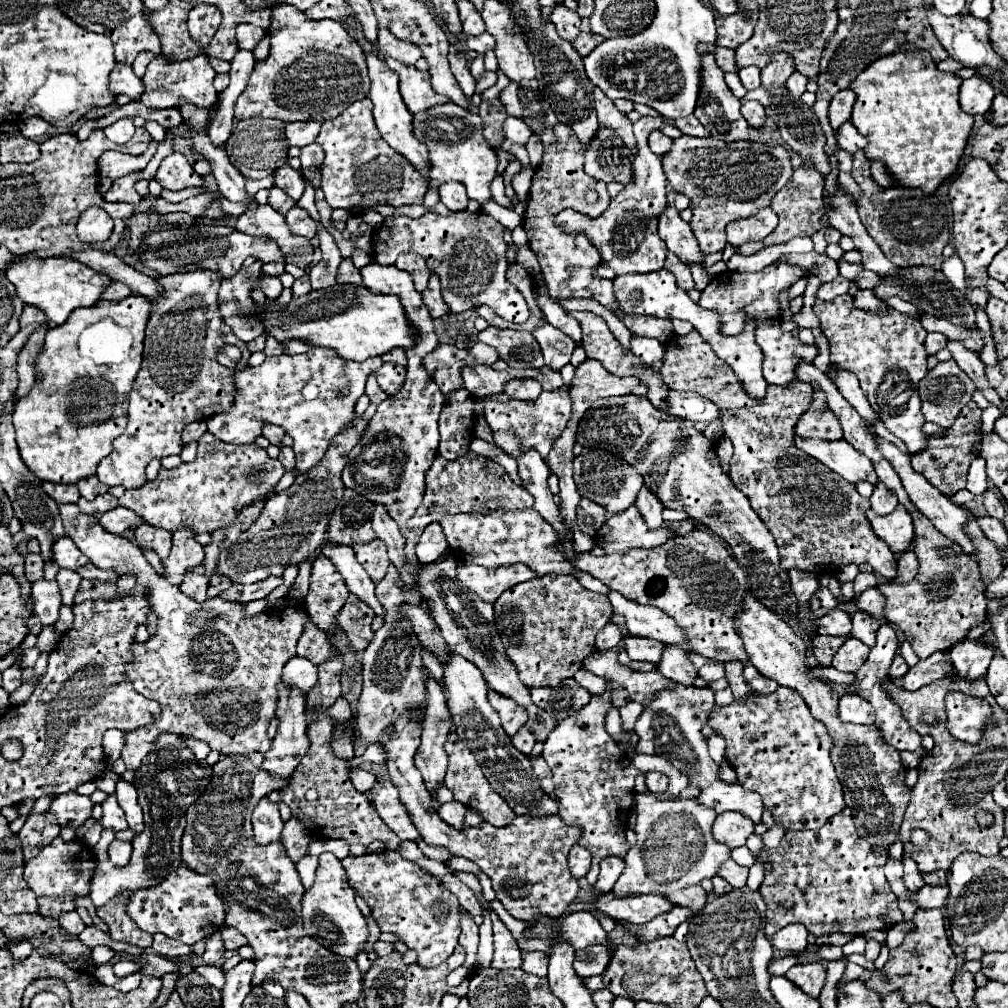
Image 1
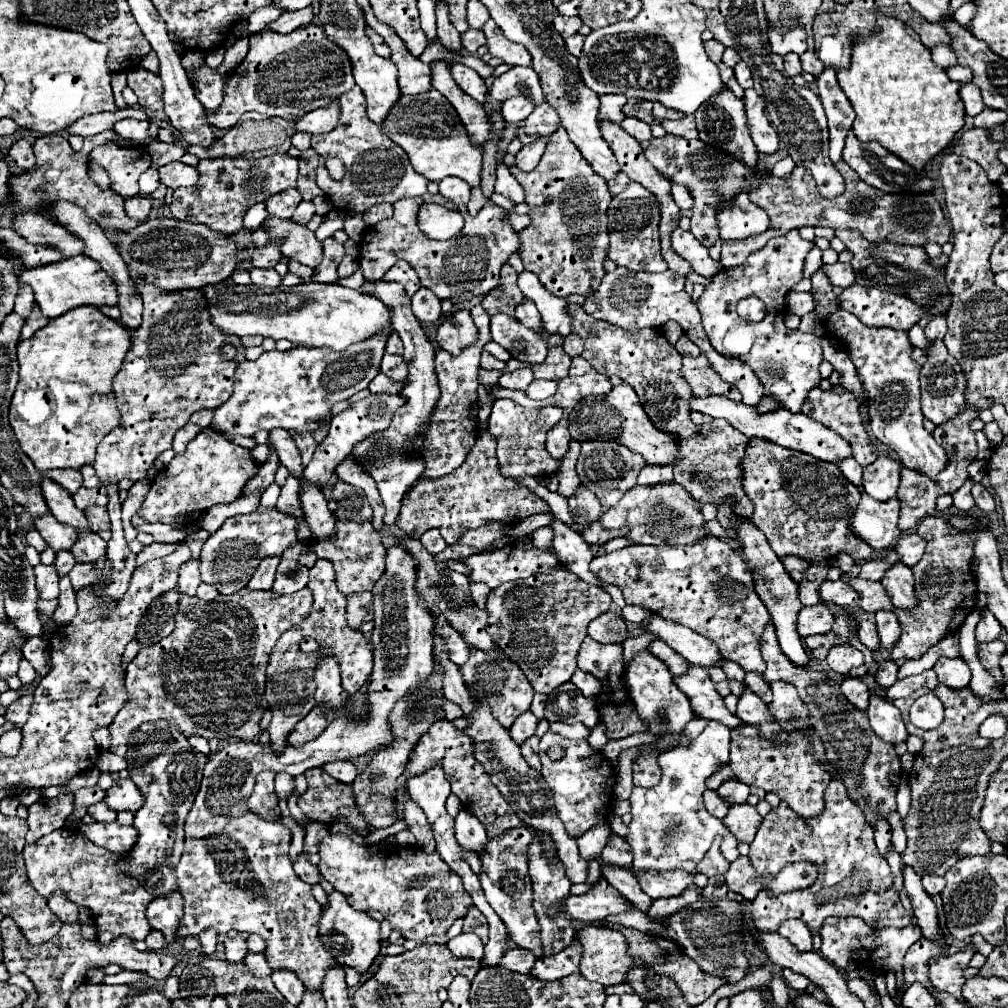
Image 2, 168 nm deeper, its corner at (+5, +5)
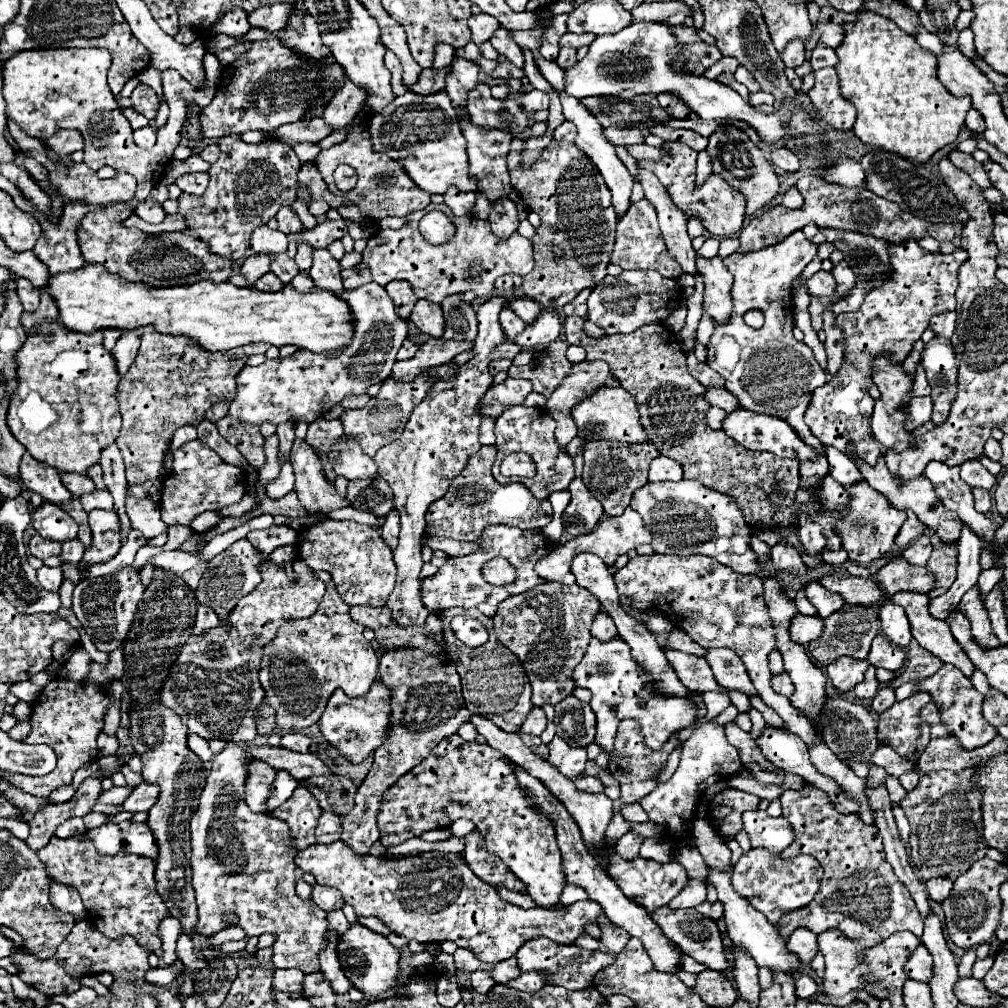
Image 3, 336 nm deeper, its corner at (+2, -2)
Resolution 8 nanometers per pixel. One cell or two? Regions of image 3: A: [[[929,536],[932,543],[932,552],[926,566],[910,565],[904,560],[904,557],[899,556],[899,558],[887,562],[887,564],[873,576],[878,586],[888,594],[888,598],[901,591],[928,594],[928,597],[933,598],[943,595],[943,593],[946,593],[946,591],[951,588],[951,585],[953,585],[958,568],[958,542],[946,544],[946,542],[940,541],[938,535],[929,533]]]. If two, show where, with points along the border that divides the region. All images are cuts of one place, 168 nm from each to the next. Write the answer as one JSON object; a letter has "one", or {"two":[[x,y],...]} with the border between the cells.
{"A":{"two":[[926,565],[935,579],[934,586],[928,594]]}}

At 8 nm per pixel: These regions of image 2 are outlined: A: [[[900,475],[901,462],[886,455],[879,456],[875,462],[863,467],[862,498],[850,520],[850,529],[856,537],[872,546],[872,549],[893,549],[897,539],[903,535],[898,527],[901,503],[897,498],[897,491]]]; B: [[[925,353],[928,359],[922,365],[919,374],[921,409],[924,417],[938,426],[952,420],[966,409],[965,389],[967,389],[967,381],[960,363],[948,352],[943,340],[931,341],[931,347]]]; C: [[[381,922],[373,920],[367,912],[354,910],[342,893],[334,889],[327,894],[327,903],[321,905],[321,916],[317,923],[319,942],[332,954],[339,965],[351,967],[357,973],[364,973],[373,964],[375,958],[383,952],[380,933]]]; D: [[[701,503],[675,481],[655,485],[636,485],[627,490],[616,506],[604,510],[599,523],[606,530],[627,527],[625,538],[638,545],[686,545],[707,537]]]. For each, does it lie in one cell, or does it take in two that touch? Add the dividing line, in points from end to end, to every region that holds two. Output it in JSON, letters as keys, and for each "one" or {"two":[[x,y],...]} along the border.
{"A":{"two":[[862,491],[882,501],[892,496],[896,497]]},"B":"one","C":"one","D":"one"}

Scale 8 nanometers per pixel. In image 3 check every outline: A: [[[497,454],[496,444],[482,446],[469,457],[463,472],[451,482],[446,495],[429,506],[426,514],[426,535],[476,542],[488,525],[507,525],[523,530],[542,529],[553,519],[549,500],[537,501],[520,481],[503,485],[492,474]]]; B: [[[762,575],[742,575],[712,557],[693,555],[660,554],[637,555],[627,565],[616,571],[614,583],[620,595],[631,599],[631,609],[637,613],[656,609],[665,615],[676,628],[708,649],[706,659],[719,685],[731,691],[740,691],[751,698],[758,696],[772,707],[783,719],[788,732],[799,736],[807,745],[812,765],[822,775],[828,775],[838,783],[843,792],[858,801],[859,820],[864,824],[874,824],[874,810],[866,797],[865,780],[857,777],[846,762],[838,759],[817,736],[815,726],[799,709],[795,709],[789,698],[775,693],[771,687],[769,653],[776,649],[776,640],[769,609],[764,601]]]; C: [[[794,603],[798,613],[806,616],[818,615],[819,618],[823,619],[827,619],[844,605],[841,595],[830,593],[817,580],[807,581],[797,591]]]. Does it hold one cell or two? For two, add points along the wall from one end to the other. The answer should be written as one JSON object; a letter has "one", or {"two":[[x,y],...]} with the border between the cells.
{"A":"one","B":{"two":[[708,649],[711,647],[730,648],[744,664],[746,673],[758,695]]},"C":{"two":[[803,588],[806,598],[817,614]]}}

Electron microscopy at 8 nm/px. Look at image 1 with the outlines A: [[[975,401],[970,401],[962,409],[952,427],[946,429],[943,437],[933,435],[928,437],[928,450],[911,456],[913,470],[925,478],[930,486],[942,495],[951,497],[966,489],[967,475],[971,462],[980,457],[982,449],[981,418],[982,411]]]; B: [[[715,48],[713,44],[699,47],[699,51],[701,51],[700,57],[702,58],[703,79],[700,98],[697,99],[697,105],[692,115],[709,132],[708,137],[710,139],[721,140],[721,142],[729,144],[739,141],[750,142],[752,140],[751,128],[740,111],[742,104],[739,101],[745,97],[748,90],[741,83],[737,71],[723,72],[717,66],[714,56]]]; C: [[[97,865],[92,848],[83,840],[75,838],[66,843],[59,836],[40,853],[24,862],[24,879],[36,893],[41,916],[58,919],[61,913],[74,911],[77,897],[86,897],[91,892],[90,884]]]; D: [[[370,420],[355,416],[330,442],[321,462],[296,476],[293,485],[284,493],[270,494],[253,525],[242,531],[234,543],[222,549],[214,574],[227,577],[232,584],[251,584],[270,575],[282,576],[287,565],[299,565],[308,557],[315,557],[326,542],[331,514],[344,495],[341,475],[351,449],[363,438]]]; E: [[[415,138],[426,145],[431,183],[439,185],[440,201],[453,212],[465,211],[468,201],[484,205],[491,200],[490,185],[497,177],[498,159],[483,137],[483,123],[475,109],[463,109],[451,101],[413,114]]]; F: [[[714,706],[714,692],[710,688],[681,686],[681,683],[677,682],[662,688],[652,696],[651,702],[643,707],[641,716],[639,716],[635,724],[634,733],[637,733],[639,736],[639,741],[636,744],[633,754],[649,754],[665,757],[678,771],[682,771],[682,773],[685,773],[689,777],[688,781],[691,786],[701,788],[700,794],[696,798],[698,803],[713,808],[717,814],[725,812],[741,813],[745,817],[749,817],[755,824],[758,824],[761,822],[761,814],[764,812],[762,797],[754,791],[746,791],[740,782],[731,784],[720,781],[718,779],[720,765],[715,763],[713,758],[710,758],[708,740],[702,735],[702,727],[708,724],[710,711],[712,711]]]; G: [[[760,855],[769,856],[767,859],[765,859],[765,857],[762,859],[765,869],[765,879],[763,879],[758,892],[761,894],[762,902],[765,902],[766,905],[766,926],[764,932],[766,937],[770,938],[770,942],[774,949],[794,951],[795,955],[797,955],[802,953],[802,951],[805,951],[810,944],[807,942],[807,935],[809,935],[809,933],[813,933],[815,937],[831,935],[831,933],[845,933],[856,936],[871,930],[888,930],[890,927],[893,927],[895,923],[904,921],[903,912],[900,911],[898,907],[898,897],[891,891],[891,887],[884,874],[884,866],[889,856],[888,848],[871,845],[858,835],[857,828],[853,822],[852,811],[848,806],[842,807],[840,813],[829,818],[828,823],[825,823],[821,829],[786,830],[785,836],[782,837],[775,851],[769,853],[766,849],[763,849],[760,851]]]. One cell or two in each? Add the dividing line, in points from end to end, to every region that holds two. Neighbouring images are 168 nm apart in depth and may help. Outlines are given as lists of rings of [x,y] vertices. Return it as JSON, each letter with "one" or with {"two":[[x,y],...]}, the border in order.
{"A":"one","B":{"two":[[724,72],[723,79],[728,88],[739,99]]},"C":"one","D":"one","E":{"two":[[439,185],[448,180],[457,180],[465,187],[469,199]]},"F":"one","G":{"two":[[809,932],[801,923],[792,922],[783,926],[770,938]]}}

